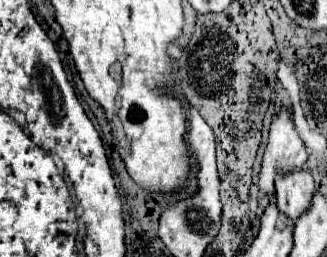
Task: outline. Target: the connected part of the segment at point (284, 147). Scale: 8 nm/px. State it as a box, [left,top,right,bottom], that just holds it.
[260,108,306,198]

